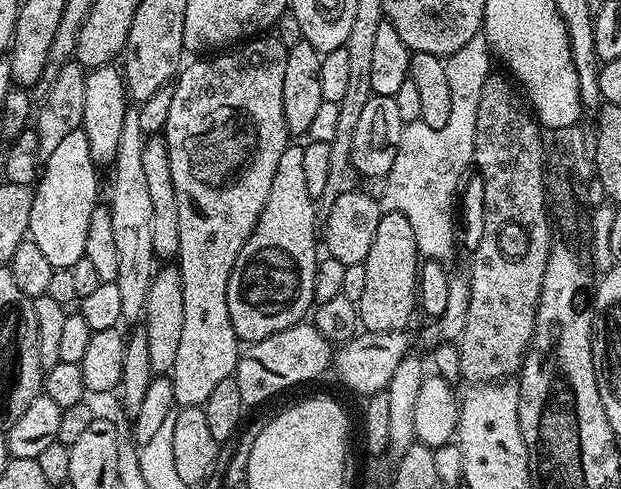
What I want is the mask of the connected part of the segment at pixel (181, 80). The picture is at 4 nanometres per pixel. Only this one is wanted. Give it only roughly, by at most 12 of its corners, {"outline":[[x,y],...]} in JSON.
{"outline":[[275,34],[175,77],[177,405],[240,361],[230,270],[290,143]]}

